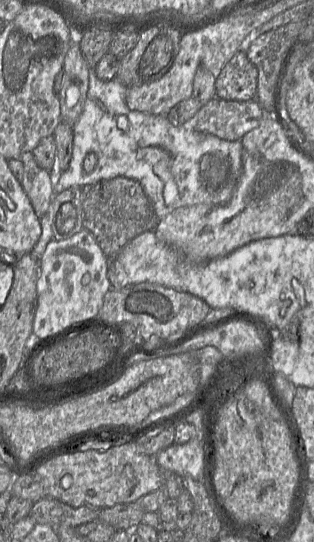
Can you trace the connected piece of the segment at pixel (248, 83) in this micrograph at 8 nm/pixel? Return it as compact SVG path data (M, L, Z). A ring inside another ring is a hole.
M245 50L238 51L216 76L216 97L224 100L256 99L258 71Z

